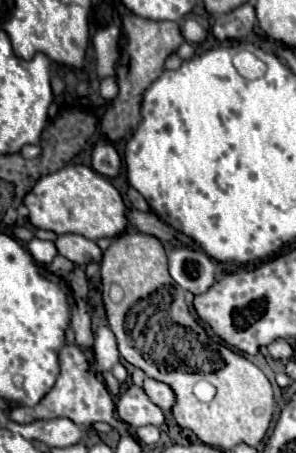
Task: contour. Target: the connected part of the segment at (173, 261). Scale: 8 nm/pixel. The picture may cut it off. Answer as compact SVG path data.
M177 245L169 253L169 273L183 289L199 295L213 285L215 263L203 251Z

